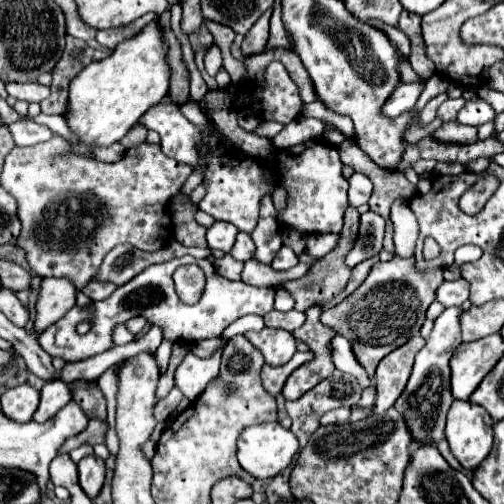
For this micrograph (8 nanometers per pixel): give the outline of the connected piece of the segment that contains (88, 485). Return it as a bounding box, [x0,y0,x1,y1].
[79,456,105,500]

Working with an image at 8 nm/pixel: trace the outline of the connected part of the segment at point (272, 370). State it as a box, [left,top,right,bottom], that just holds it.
[261,350,313,396]

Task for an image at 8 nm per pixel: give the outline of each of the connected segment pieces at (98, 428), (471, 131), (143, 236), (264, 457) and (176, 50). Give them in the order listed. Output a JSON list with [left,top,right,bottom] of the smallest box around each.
[[59,418,109,453],[431,120,477,144],[1,136,193,290],[237,422,299,478],[159,10,189,106]]

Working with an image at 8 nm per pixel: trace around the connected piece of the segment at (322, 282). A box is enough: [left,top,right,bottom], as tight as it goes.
[281,208,359,312]

